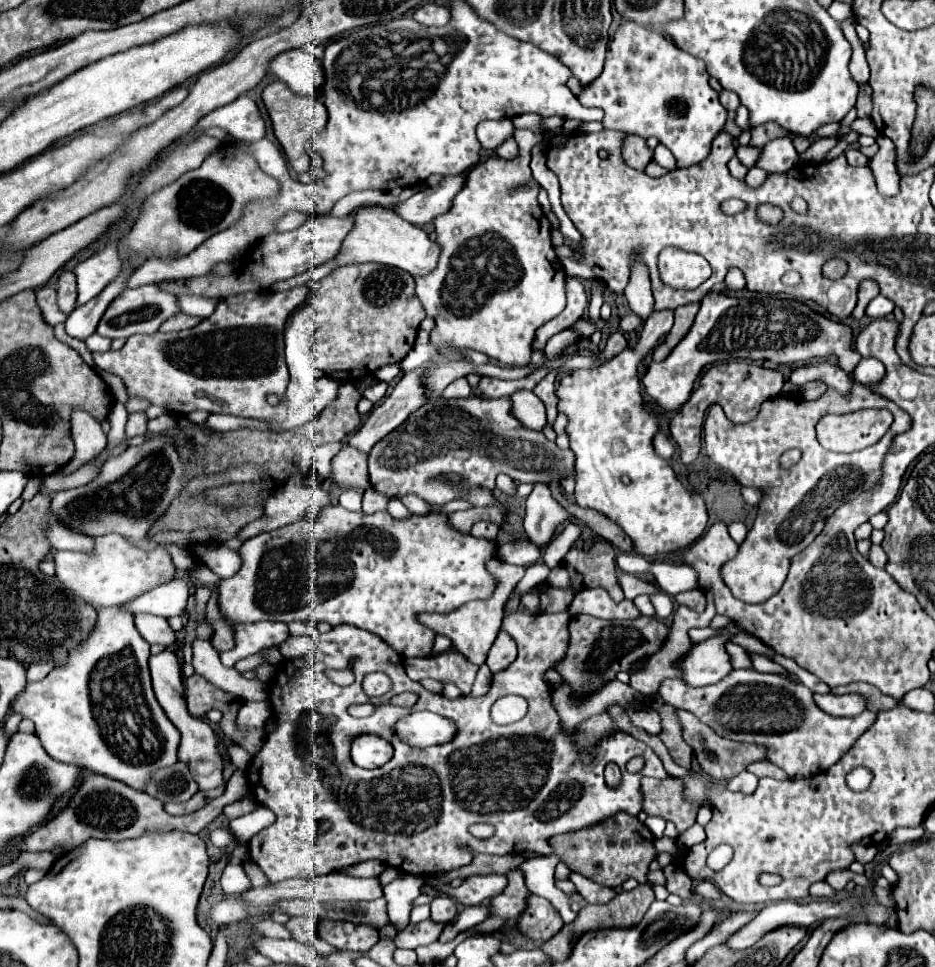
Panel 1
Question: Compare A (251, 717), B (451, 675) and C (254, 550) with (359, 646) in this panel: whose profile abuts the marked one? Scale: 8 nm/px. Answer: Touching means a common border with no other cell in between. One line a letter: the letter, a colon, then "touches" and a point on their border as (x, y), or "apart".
A: touches (272, 708)
B: touches (406, 672)
C: touches (372, 632)

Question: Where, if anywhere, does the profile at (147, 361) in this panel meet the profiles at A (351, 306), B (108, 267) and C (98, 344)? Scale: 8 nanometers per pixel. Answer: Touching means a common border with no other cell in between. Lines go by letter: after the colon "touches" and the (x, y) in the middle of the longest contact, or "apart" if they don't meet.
A: touches (295, 308)
B: apart
C: touches (100, 351)

